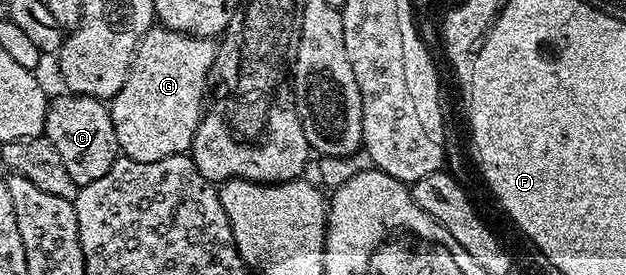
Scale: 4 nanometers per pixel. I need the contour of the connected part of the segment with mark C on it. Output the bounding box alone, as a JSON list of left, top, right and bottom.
[43,92,121,187]

